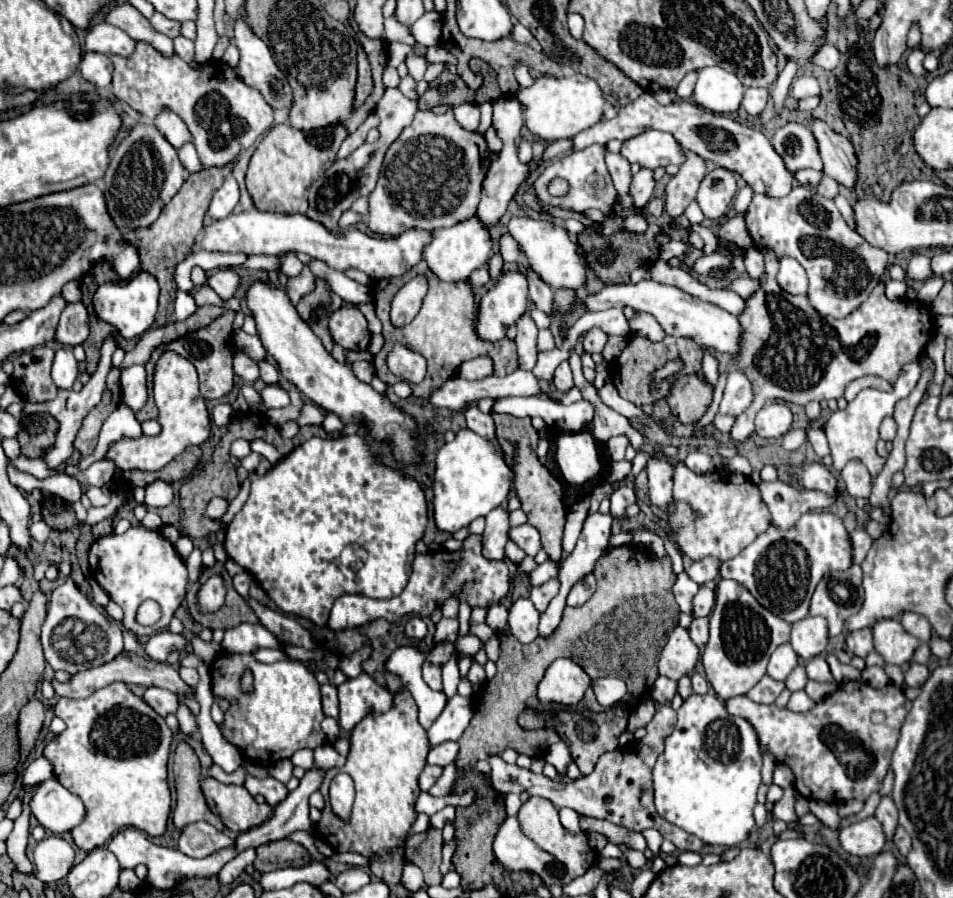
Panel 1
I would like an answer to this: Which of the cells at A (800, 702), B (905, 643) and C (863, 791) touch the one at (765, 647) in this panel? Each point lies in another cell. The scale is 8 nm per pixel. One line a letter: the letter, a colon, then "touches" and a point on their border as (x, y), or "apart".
A: apart
B: apart
C: touches (735, 696)

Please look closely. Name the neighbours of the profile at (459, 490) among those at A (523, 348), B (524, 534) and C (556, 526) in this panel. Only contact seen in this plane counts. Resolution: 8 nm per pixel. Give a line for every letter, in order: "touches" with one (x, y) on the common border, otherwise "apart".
A: apart
B: apart
C: touches (506, 463)

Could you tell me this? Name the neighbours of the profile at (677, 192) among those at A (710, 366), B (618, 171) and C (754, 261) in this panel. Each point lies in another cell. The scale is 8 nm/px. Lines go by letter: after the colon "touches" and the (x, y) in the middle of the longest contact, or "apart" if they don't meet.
A: apart
B: apart
C: apart

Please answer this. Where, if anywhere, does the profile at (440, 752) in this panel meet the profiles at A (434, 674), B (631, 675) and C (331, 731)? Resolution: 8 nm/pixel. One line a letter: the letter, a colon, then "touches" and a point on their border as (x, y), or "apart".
A: apart
B: touches (458, 751)
C: apart

